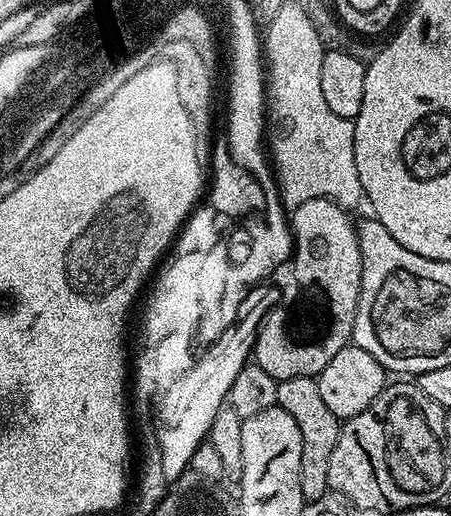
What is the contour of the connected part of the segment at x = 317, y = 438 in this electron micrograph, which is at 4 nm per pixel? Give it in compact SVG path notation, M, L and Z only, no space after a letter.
M312 375L304 377L288 377L281 380L278 385L277 406L283 407L291 415L292 421L296 421L300 429L300 489L303 500L318 499L328 491L328 457L332 457L332 449L336 449L336 437L340 421L320 393L320 385L317 378Z

